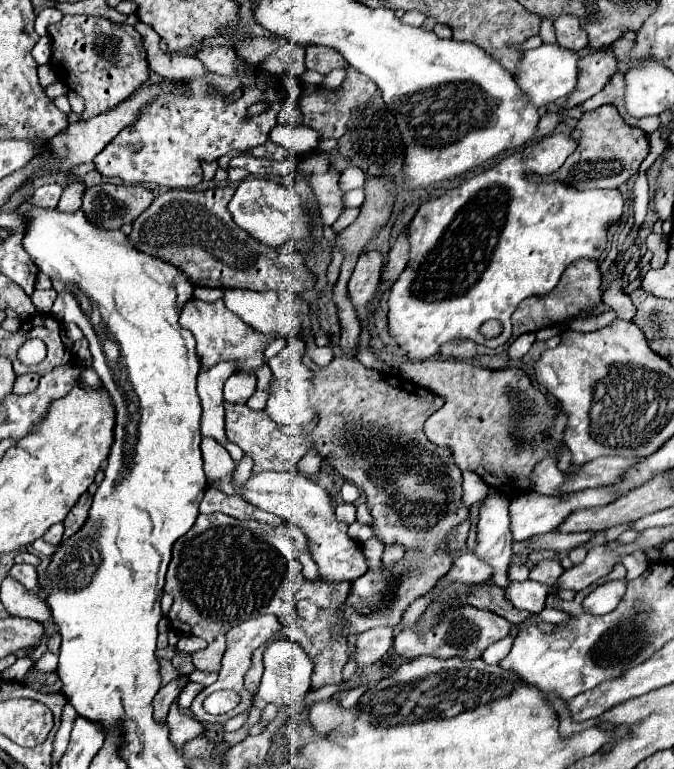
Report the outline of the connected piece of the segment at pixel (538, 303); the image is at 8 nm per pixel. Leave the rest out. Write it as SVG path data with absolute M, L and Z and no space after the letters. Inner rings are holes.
M581 258L577 262L573 262L569 266L569 270L563 272L559 284L545 296L531 296L527 300L523 300L519 304L519 308L513 314L513 336L509 340L509 344L525 332L537 332L545 326L555 326L561 324L565 320L571 320L575 316L579 316L581 312L587 312L591 308L595 308L597 304L601 304L601 274L599 274L599 266L597 260L587 260Z

